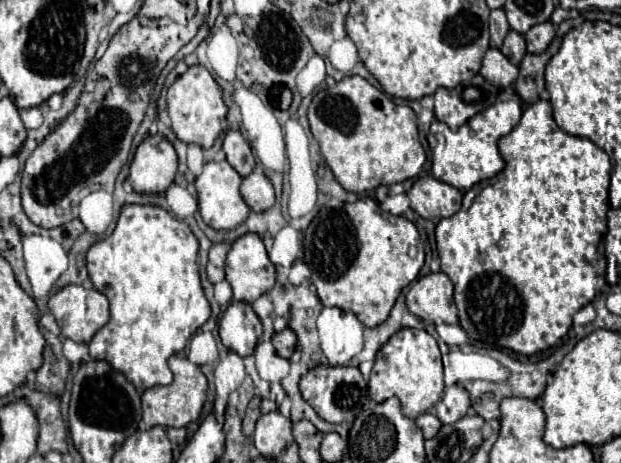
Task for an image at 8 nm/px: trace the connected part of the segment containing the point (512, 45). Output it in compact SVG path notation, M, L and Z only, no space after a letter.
M510 30L508 36L506 36L506 40L504 40L504 44L502 44L502 48L500 48L500 52L502 52L514 66L520 66L524 54L526 54L524 36L518 34L518 32L514 32L514 30Z

